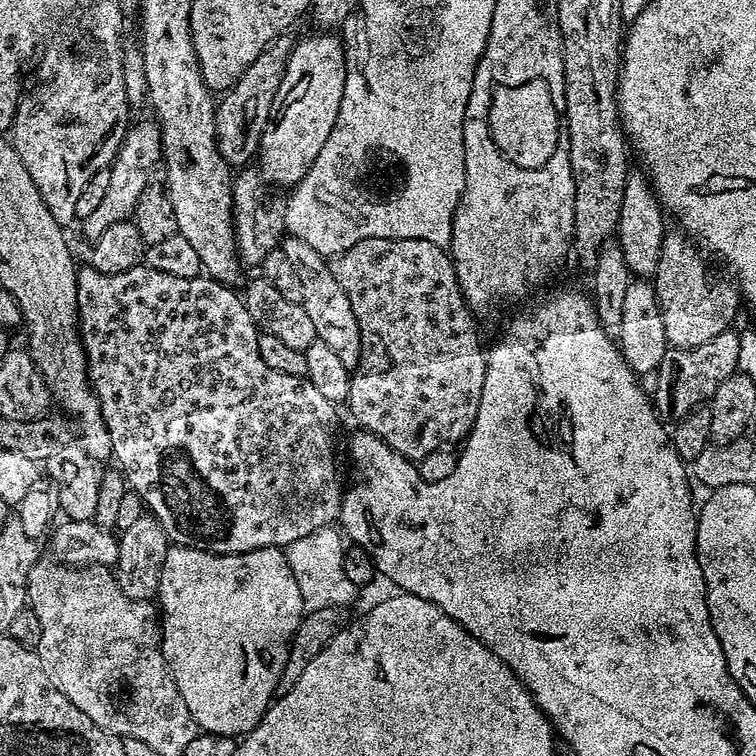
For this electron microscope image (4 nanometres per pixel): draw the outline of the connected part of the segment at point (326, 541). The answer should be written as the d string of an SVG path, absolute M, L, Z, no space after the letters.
M332 526L319 528L313 534L287 545L284 549L287 564L298 582L299 593L302 594L305 609L346 608L355 596L358 589L346 578L344 566L344 553L346 551L341 533Z

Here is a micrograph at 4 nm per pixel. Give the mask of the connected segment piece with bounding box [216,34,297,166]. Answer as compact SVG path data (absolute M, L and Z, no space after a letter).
M292 34L277 38L246 68L236 85L219 97L216 105L216 145L229 166L247 165L251 161L248 159L251 156L253 159L259 153L260 139L277 107L282 78L286 74L288 59L296 42L297 37Z

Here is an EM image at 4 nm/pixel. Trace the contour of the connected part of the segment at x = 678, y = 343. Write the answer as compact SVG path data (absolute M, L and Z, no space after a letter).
M665 235L662 242L662 258L658 258L658 270L654 287L658 306L662 310L662 327L666 330L669 345L674 348L693 348L718 338L729 331L742 309L739 287L728 280L715 280L708 273L697 245L687 235Z

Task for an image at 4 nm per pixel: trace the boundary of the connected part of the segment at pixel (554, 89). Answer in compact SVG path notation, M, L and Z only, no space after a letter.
M514 80L506 84L502 90L492 94L492 110L486 120L488 126L488 138L498 142L498 150L506 158L510 158L514 164L520 166L520 170L528 170L532 166L548 166L552 160L556 160L556 152L559 144L567 137L562 125L565 123L564 111L566 110L566 98L564 97L564 82L520 82Z

